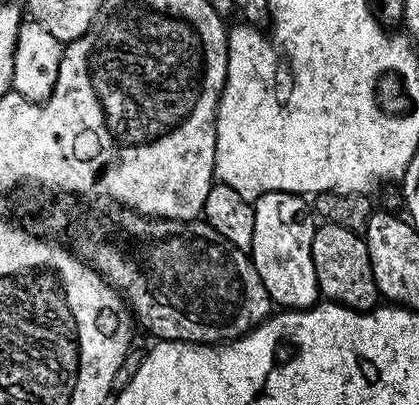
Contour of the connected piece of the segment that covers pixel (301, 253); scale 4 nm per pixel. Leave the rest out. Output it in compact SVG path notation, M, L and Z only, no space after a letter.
M267 192L255 201L254 242L252 243L252 265L262 278L273 305L284 310L303 310L313 307L320 296L316 285L312 243L318 224L313 209L303 195L294 192Z

